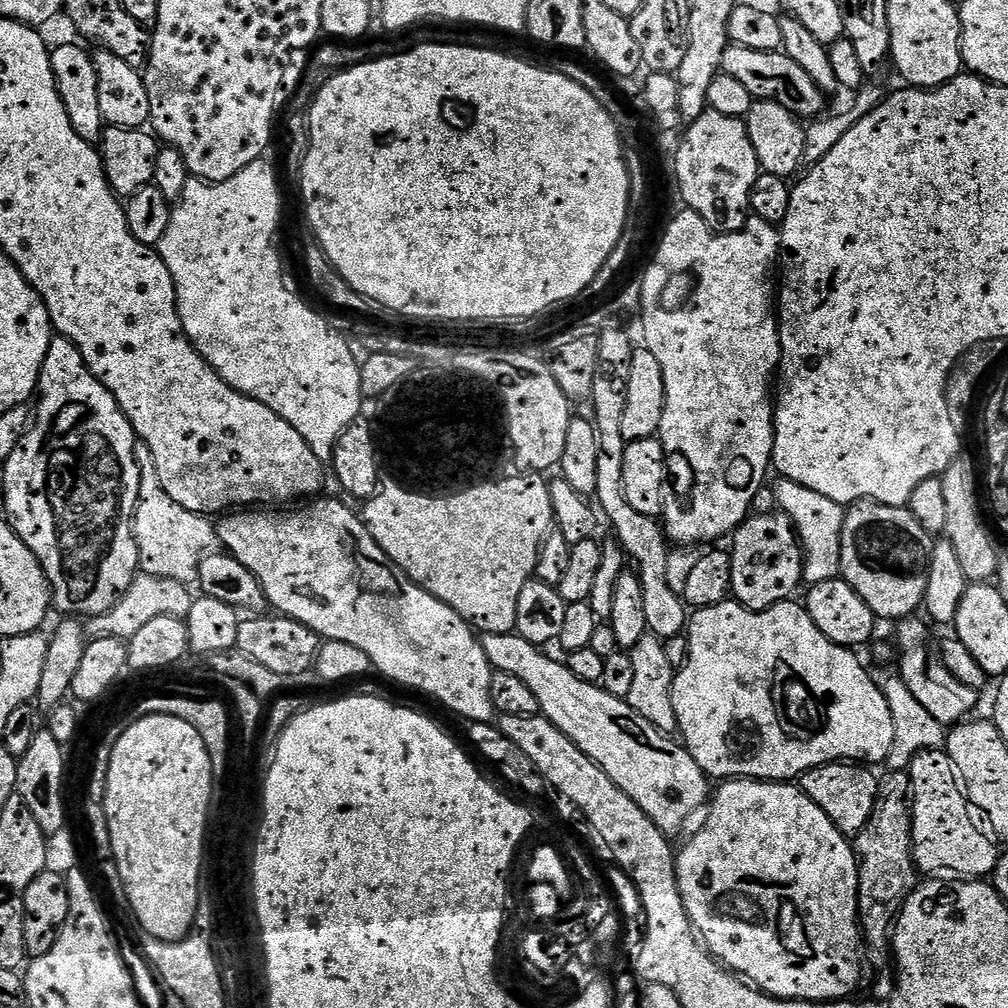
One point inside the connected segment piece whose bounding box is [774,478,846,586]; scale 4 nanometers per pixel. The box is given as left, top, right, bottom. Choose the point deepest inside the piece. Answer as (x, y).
(818, 520)

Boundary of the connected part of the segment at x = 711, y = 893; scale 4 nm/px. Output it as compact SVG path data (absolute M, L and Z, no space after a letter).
M728 778L720 789L715 789L707 805L708 817L704 825L684 844L684 849L675 853L676 877L686 906L686 914L692 927L696 929L703 945L724 965L736 973L754 988L759 988L768 996L777 996L780 1000L846 1000L860 984L860 964L862 968L862 933L860 930L860 903L858 902L858 882L860 868L856 864L856 854L849 837L826 818L826 810L815 804L799 786L792 782L775 780L746 780Z

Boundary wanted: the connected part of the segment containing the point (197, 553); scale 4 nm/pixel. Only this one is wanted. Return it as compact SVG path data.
M137 442L134 446L134 458L140 471L140 501L136 507L136 541L140 555L140 572L152 575L154 578L177 580L187 585L196 580L200 563L217 547L216 524L207 515L186 510L186 506L178 506L166 490L162 490L162 482L158 478L158 466L154 462L154 454L150 446Z

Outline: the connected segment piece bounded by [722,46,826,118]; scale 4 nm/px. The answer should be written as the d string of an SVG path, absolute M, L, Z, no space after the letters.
M729 46L725 50L722 72L723 75L738 78L738 82L742 82L755 99L778 102L795 116L816 118L824 108L826 93L816 85L814 78L810 78L810 74L806 74L806 70L802 70L802 66L798 66L798 62L785 56L783 51L763 52Z

